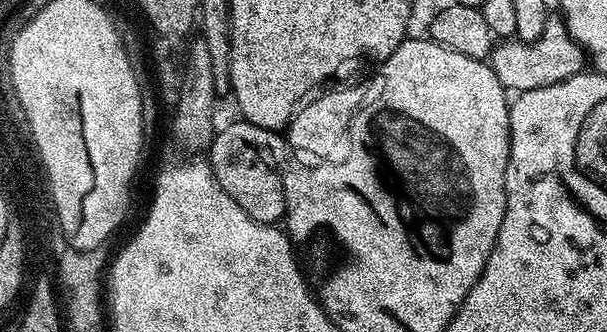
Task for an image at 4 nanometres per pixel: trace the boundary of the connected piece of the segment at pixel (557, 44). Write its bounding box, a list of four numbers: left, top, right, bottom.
[489,17,585,92]

